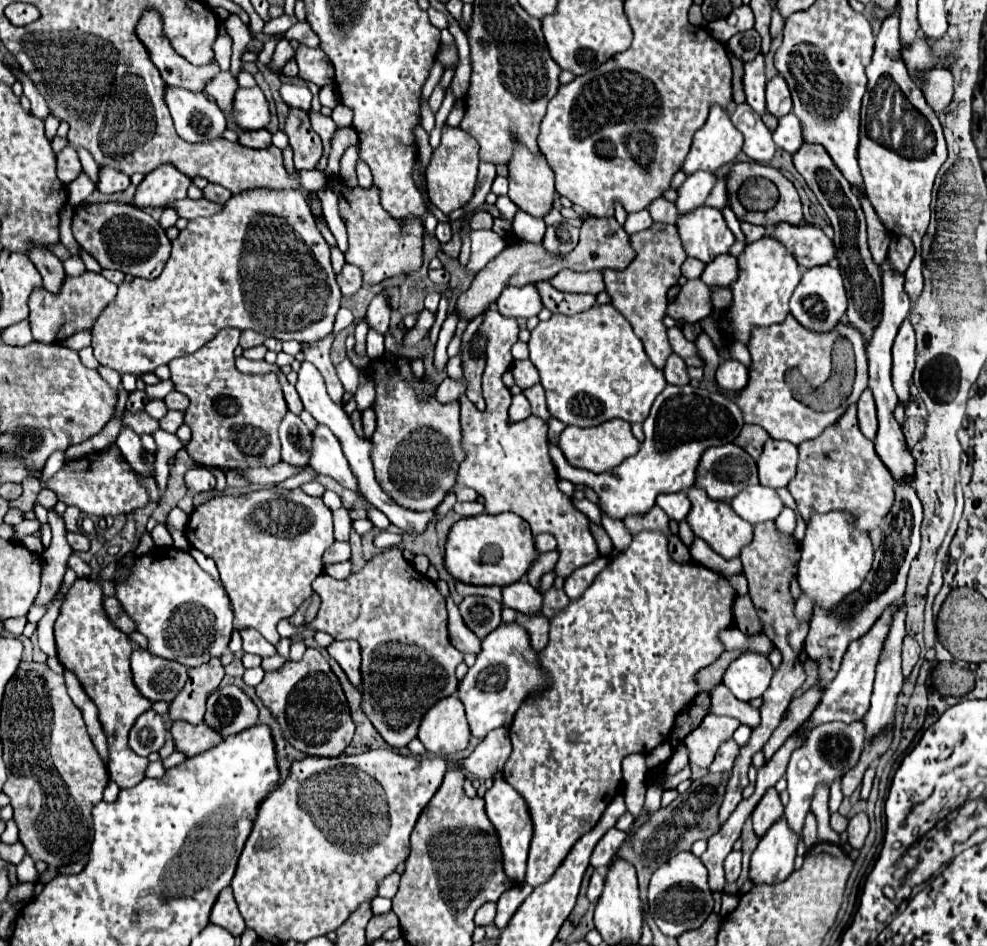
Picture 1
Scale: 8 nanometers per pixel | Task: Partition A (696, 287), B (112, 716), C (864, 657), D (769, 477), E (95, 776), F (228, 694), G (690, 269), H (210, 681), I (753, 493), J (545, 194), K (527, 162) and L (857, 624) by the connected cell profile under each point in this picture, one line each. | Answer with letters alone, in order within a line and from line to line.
A
B
C
D
E
F
G
H
I
J K
L

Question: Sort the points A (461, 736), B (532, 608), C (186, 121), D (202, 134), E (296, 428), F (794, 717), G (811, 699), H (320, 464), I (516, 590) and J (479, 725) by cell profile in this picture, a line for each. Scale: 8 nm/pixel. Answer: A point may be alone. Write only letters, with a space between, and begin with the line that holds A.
A
B I
C D
E
F G
H
J

